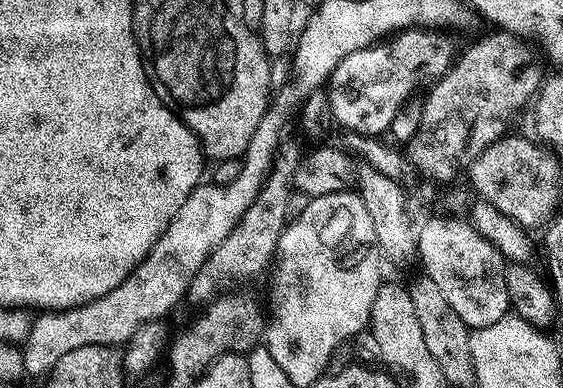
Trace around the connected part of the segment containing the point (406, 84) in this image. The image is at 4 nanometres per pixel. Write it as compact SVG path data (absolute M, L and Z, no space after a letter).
M433 28L402 30L378 45L351 52L347 60L333 69L327 83L334 123L355 134L384 135L395 114L414 95L413 89L424 78L439 78L453 65L455 50L453 54L452 44L441 34L444 33Z

